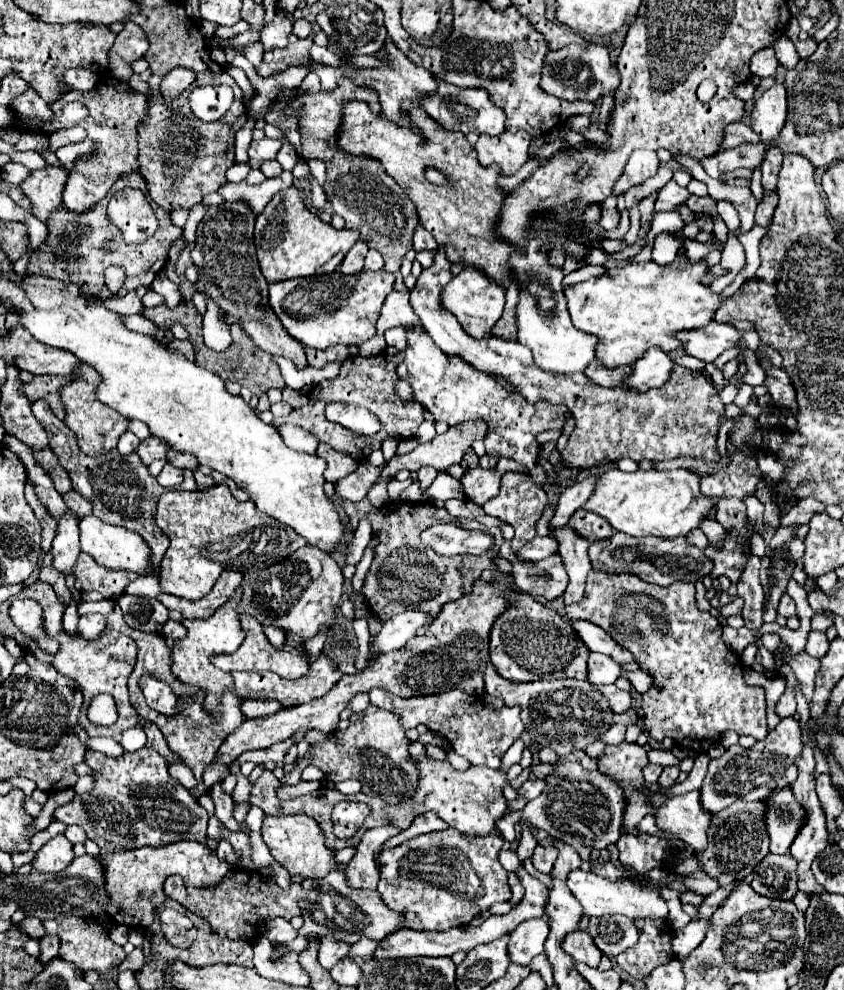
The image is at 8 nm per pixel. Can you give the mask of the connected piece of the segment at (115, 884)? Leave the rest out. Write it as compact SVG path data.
M186 840L162 848L144 846L128 852L106 852L96 858L102 860L102 872L106 872L104 888L108 892L108 902L102 904L102 910L110 918L114 918L116 924L124 924L128 928L144 928L154 920L154 906L166 899L162 892L162 884L168 876L178 874L186 886L212 888L230 870L230 864L218 860L214 850L208 850L204 844Z

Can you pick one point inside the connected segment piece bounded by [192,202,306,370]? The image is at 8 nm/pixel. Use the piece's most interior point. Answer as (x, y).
(228, 271)

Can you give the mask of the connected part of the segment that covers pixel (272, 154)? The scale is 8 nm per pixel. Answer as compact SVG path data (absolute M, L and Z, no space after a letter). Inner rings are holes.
M264 138L260 142L252 142L252 146L248 150L248 156L254 158L254 160L258 160L258 162L266 162L266 160L274 160L276 158L276 152L280 148L282 148L282 142Z

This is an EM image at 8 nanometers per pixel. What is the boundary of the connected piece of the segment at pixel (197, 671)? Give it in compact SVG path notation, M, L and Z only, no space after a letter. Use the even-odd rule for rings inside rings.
M228 600L226 604L222 604L218 608L218 612L214 612L214 616L206 618L206 620L182 620L182 626L186 628L186 636L174 640L172 646L172 672L178 680L186 682L186 684L198 684L202 690L206 690L206 712L216 714L216 706L220 704L220 696L226 688L234 690L232 684L232 676L228 676L226 672L218 670L216 666L212 666L210 656L214 654L226 654L226 652L234 652L244 636L242 636L242 628L238 622L238 614L234 612L236 602Z

